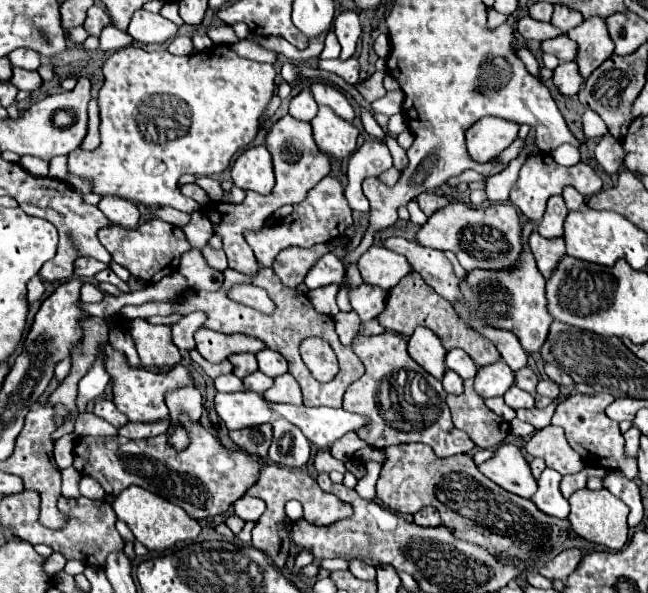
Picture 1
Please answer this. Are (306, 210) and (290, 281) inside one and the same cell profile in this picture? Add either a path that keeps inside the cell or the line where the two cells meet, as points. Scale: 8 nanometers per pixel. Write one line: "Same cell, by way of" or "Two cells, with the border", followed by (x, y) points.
Two cells, with the border (272, 268), (272, 264), (274, 263), (275, 257), (277, 257), (277, 255), (287, 247), (297, 246), (309, 248), (321, 243), (327, 244)

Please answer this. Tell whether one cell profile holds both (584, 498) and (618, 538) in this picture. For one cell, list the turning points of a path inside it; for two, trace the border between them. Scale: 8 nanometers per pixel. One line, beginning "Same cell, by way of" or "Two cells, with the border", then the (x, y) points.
Same cell, by way of (607, 524)

